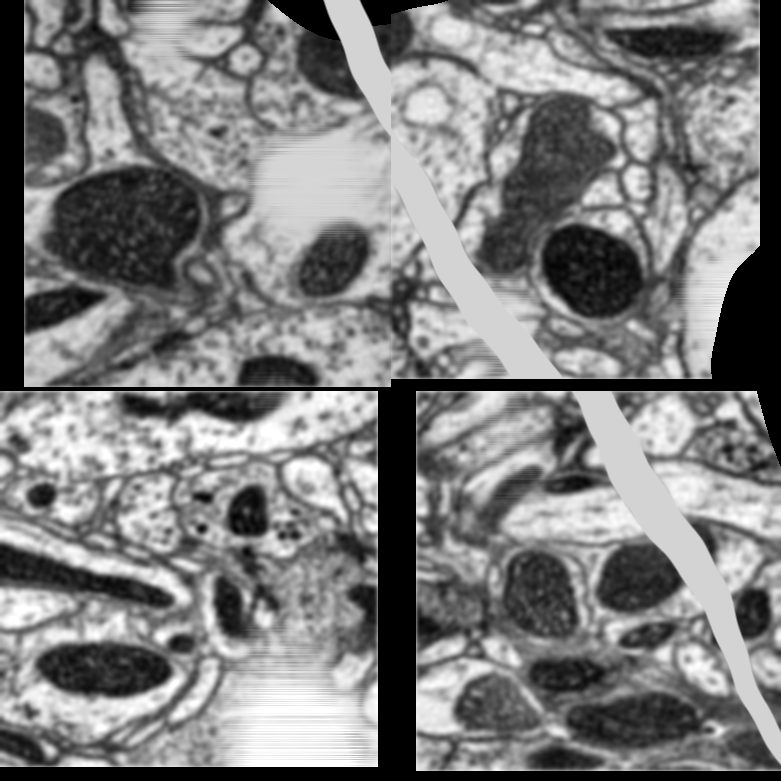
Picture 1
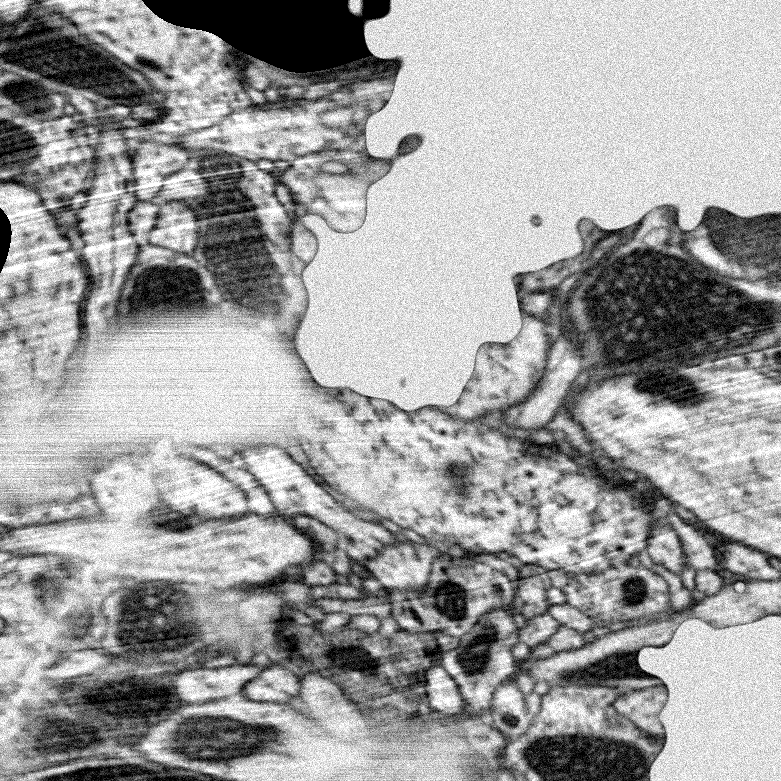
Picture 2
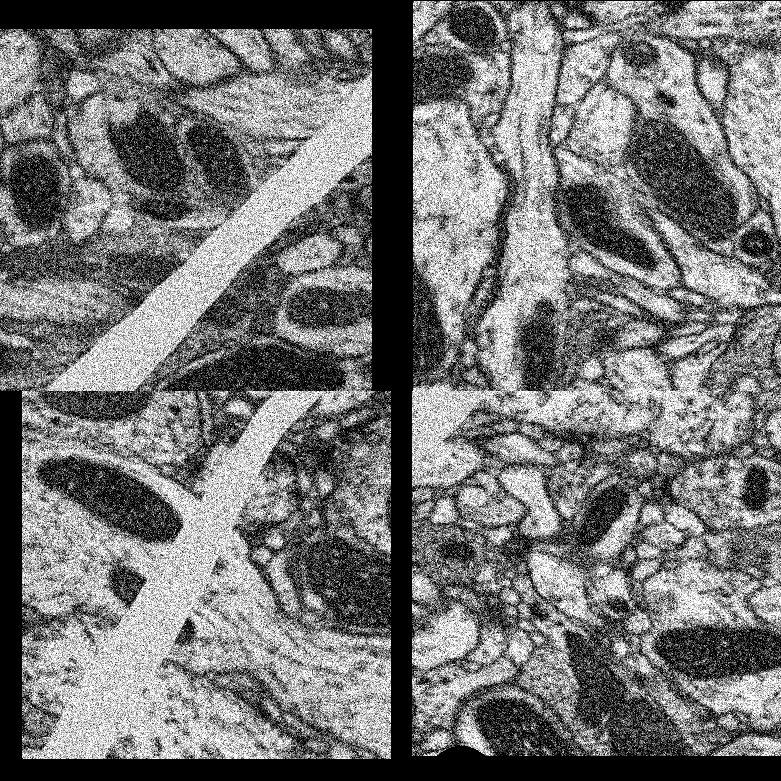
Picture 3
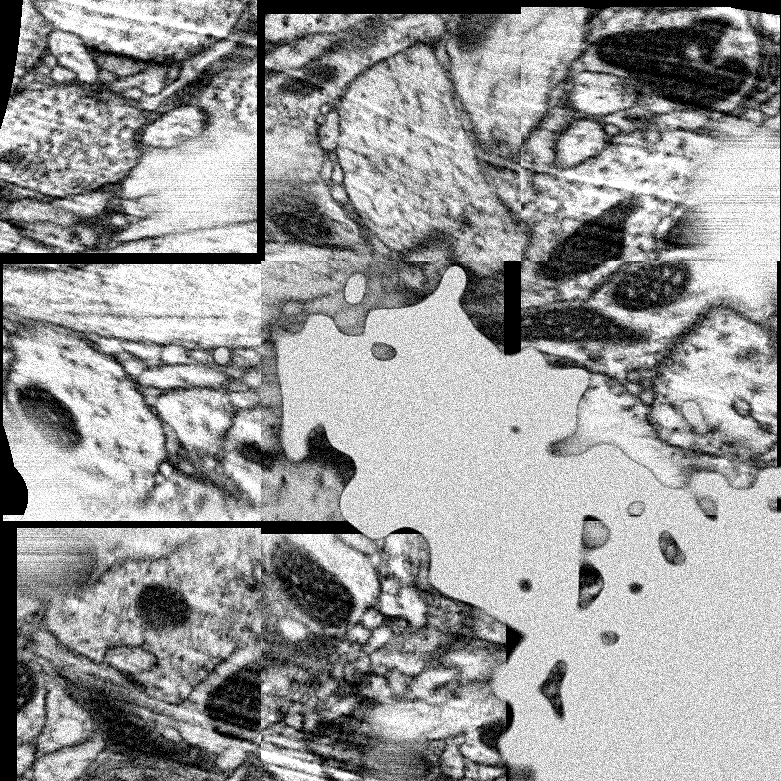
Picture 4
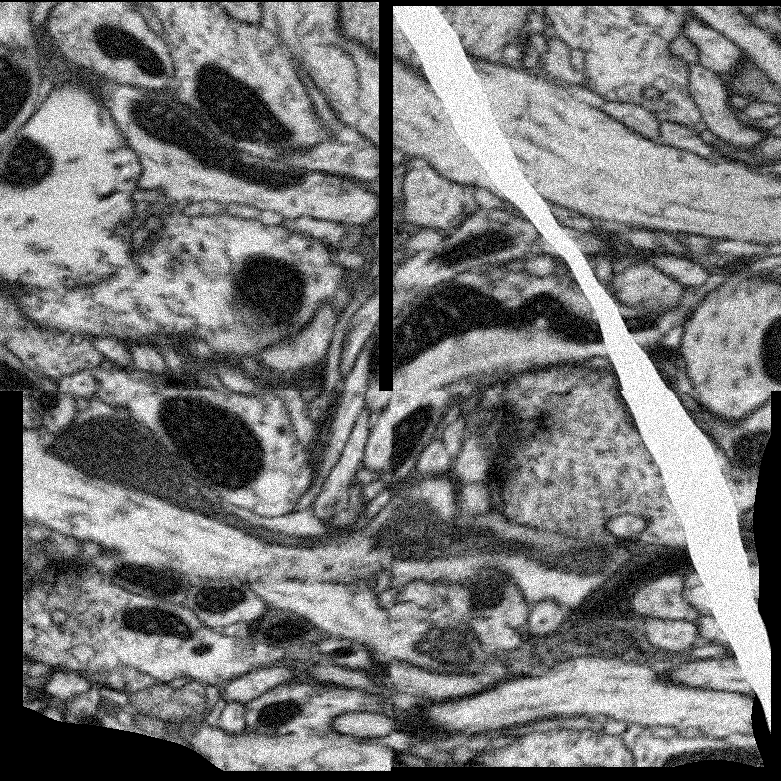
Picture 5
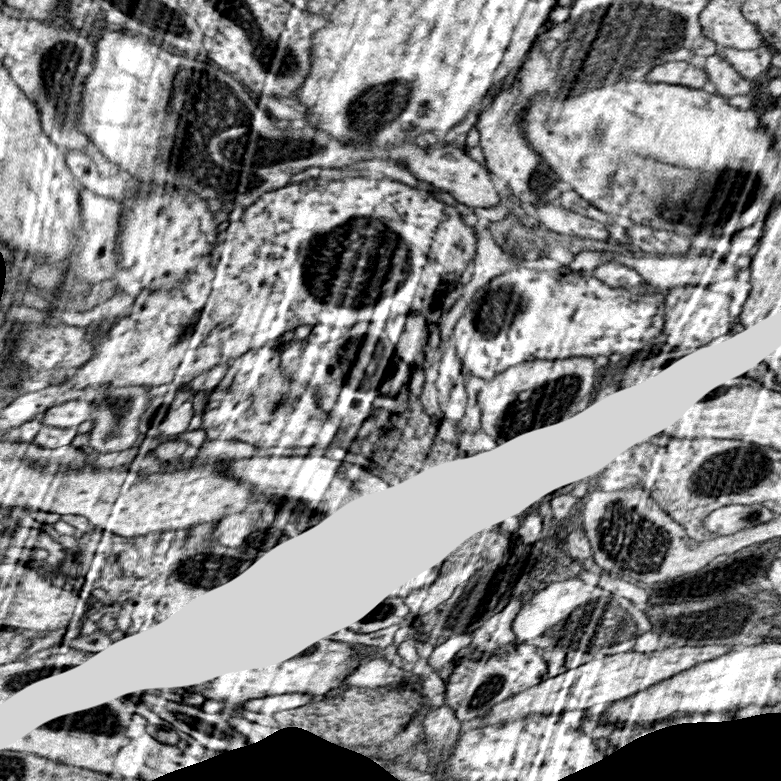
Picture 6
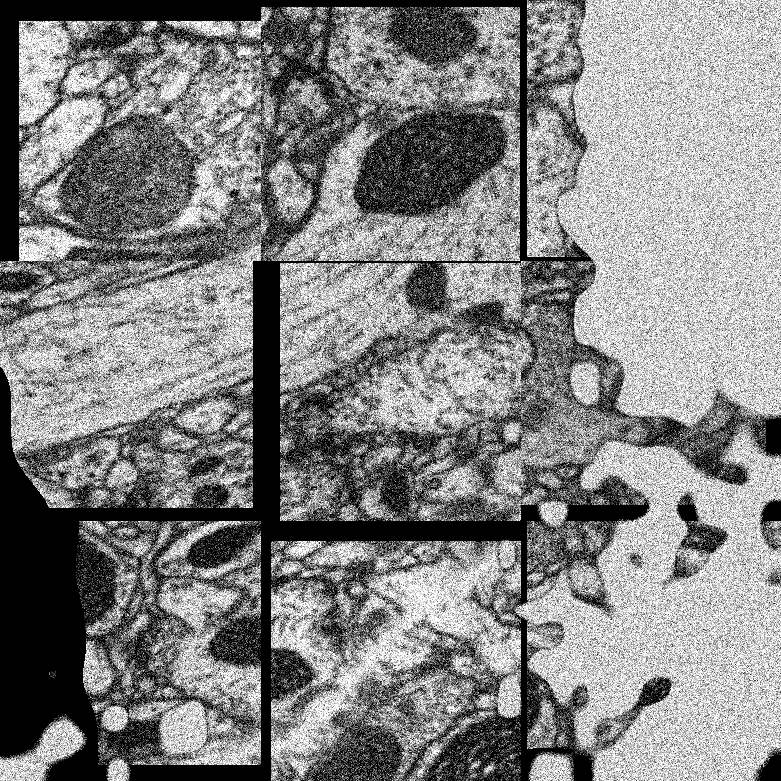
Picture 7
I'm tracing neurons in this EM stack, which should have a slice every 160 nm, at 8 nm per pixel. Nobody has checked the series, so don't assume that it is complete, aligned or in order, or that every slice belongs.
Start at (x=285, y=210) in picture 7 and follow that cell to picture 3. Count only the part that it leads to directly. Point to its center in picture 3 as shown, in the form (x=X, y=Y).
(x=276, y=571)

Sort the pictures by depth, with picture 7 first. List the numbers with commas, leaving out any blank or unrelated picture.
7, 3, 2, 1, 6, 4, 5

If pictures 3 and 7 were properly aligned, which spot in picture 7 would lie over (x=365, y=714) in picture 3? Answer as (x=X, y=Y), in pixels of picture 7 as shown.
(x=212, y=347)

